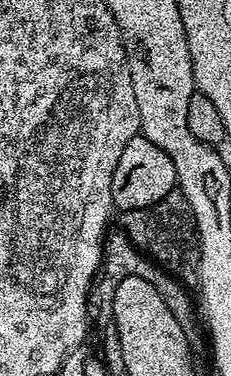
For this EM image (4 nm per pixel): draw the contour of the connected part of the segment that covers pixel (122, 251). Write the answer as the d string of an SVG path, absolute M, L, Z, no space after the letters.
M122 231L108 232L103 239L103 260L101 268L92 284L89 294L89 305L95 310L98 305L111 305L113 303L113 295L117 291L117 283L121 283L121 279L126 277L140 277L146 279L147 282L153 283L153 287L157 287L157 291L161 295L161 299L165 299L169 311L173 311L173 319L177 319L177 323L181 323L181 331L185 331L185 339L189 339L192 354L199 355L202 349L205 349L205 337L201 329L200 322L197 320L197 305L186 288L180 285L170 273L159 268L150 257L144 257L139 252L139 248L127 238L127 234Z

